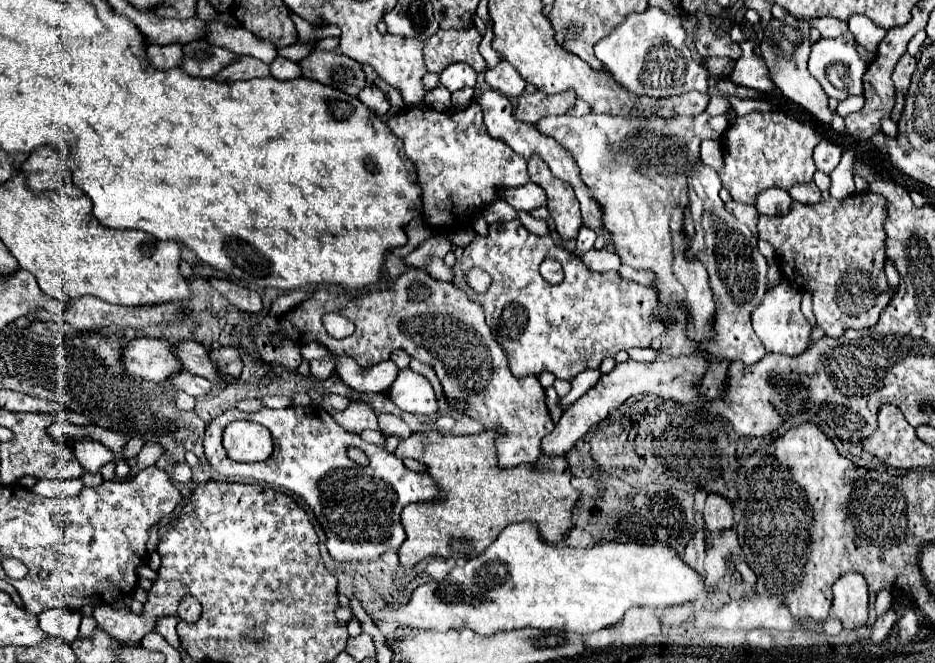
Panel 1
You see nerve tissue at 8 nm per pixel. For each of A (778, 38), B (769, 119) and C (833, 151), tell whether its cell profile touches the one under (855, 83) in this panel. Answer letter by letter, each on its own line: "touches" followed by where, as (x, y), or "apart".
A: touches (813, 76)
B: apart
C: apart

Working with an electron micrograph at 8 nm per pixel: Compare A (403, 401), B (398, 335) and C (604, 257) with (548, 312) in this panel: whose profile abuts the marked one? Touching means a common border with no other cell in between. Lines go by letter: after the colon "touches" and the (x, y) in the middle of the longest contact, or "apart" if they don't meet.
A: apart
B: touches (491, 332)
C: touches (592, 269)

